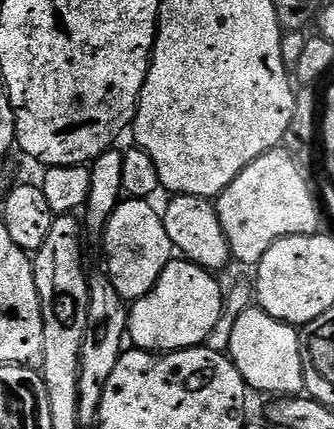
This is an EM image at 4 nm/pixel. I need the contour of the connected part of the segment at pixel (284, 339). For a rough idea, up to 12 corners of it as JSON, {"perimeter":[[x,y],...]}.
{"perimeter":[[249,308],[228,356],[251,391],[305,391],[302,339]]}

